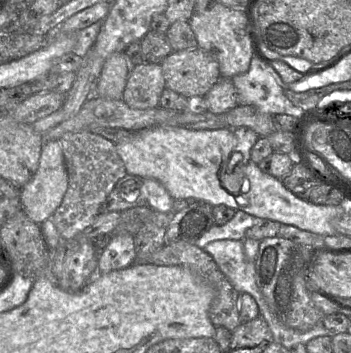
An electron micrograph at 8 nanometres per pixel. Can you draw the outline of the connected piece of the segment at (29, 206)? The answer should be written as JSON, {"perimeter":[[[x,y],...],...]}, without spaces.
{"perimeter":[[[45,140],[37,171],[20,189],[21,209],[40,225],[61,205],[67,188],[68,173],[60,141]]]}

